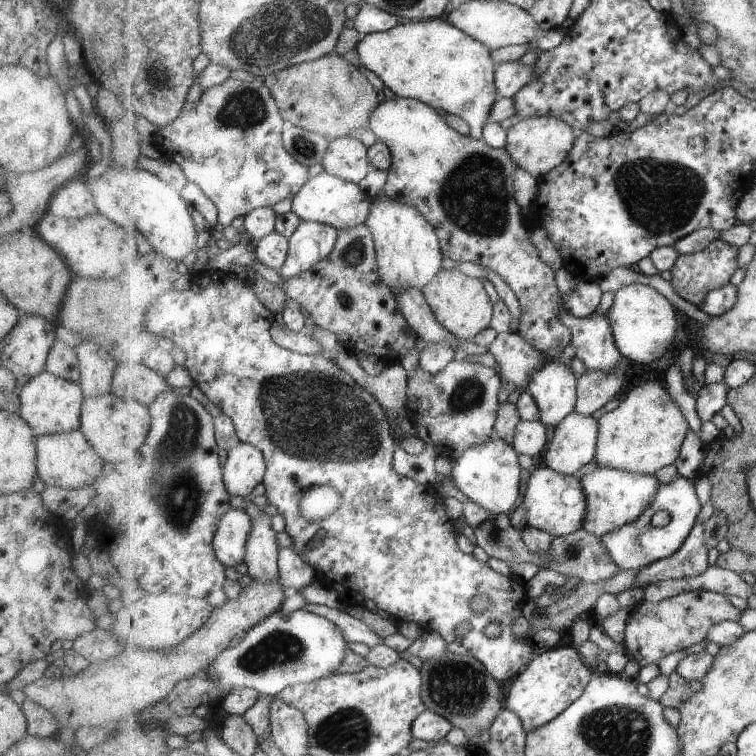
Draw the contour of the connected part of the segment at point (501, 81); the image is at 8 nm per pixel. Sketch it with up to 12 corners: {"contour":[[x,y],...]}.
{"contour":[[519,60],[499,65],[500,98],[514,98],[537,77],[534,64]]}

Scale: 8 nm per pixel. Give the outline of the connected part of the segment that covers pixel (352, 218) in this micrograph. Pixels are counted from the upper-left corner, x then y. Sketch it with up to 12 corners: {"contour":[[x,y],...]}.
{"contour":[[323,171],[292,200],[303,221],[362,225],[373,200]]}

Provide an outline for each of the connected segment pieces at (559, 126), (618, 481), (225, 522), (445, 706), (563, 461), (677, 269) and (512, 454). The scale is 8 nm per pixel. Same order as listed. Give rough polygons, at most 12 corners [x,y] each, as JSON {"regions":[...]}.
{"regions":[[[557,117],[508,129],[506,149],[541,178],[565,162],[579,135]],[[597,466],[583,528],[602,537],[653,502],[655,476]],[[244,509],[221,519],[214,547],[226,568],[246,562],[253,523]],[[475,656],[425,661],[426,708],[480,745],[506,690]],[[573,411],[555,429],[546,466],[566,475],[596,458],[599,419]],[[719,238],[680,255],[673,290],[697,308],[737,272],[738,246]],[[501,437],[453,461],[456,487],[507,513],[521,496],[517,451]]]}

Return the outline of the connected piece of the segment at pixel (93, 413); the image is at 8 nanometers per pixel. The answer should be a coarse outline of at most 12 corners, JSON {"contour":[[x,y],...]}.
{"contour":[[84,397],[78,429],[103,462],[136,458],[150,408]]}

